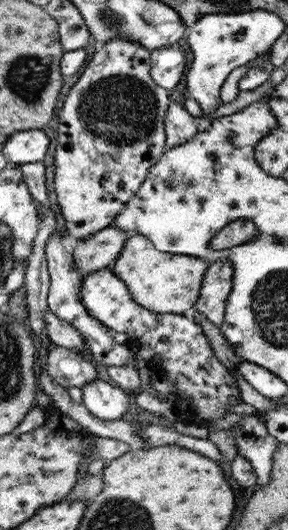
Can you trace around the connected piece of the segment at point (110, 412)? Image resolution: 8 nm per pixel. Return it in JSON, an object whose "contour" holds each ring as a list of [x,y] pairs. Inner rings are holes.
{"contour":[[[103,375],[82,388],[84,406],[102,420],[118,420],[128,417],[128,396],[122,389]]]}

